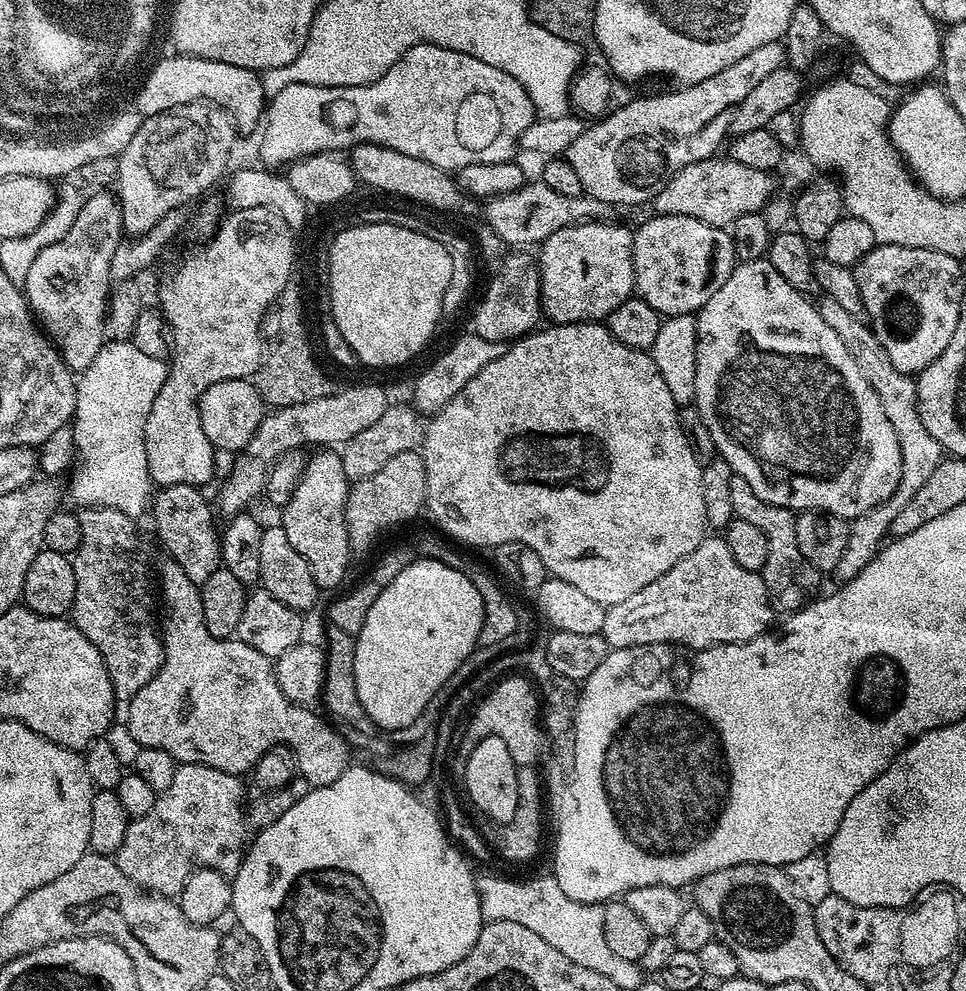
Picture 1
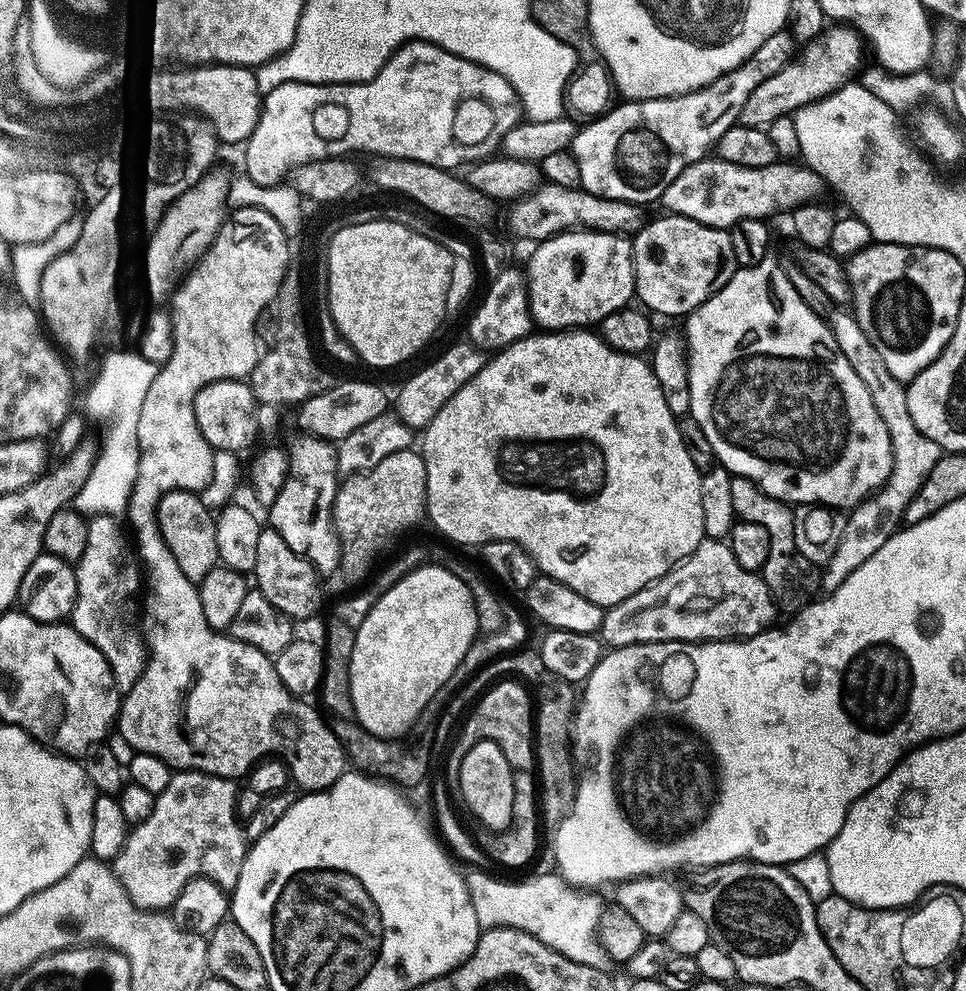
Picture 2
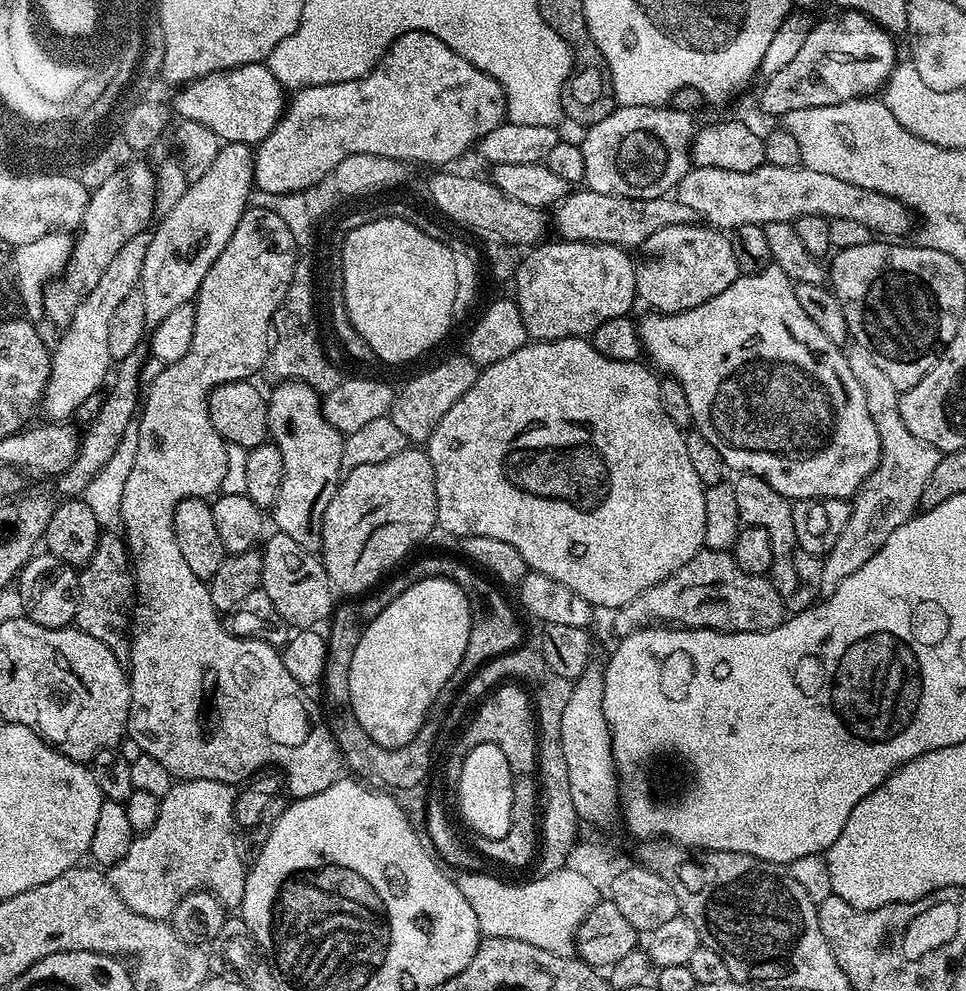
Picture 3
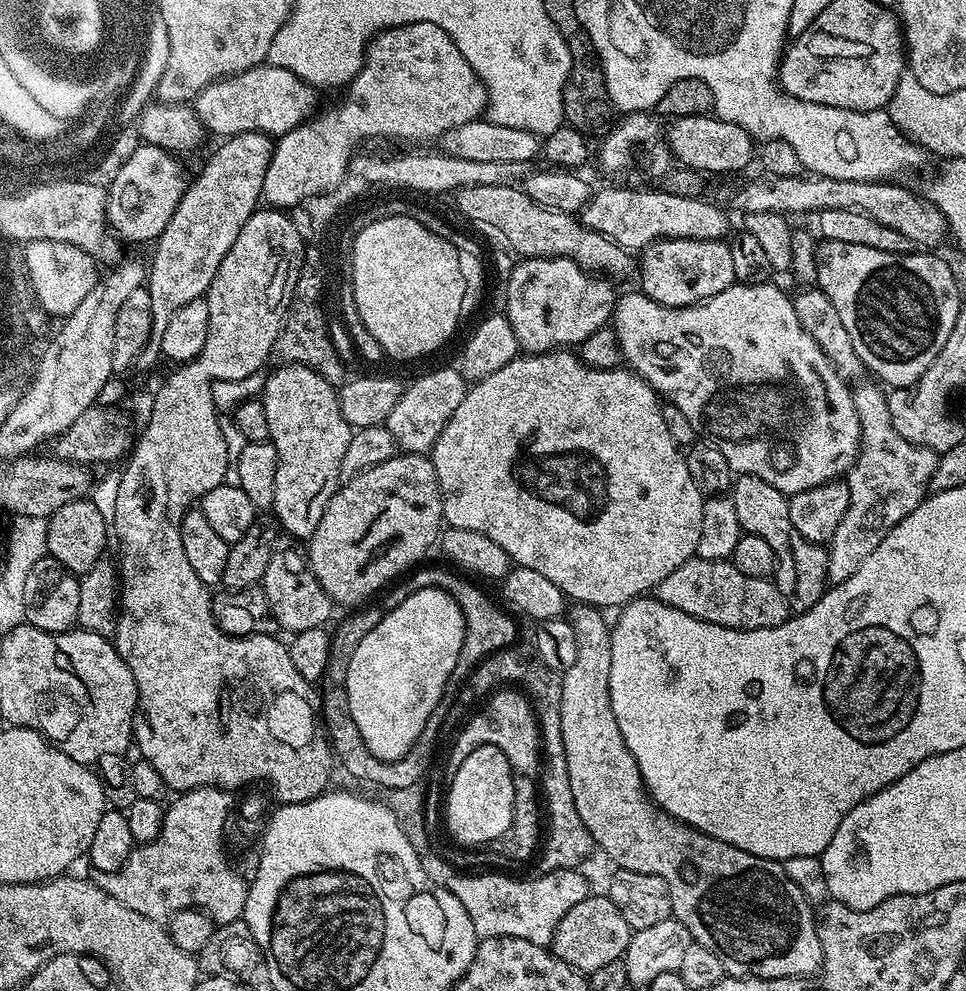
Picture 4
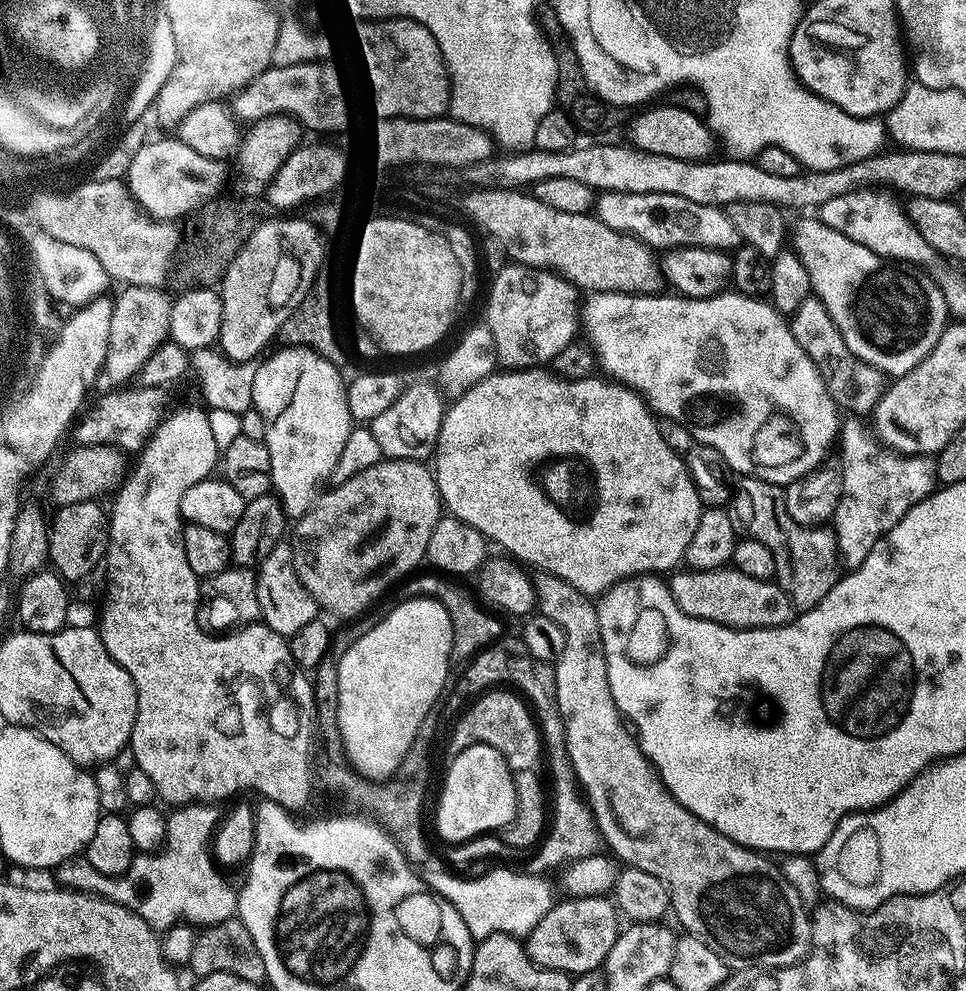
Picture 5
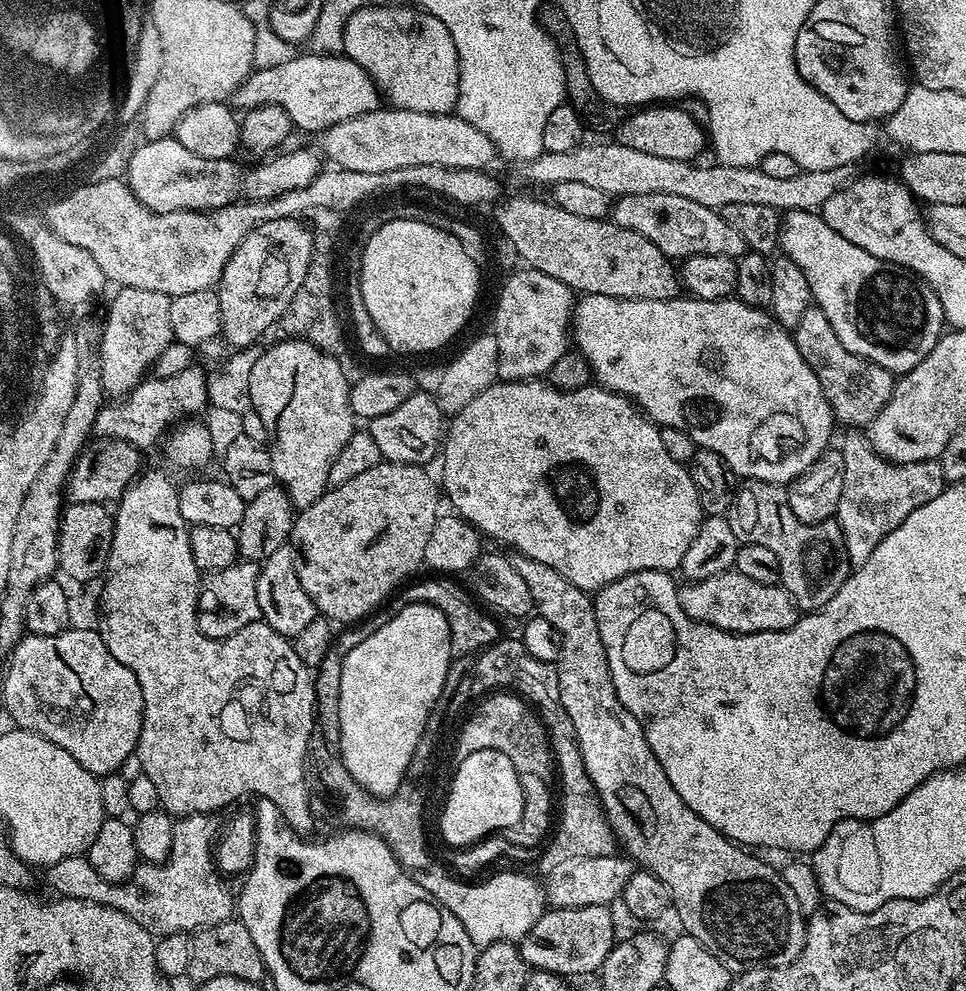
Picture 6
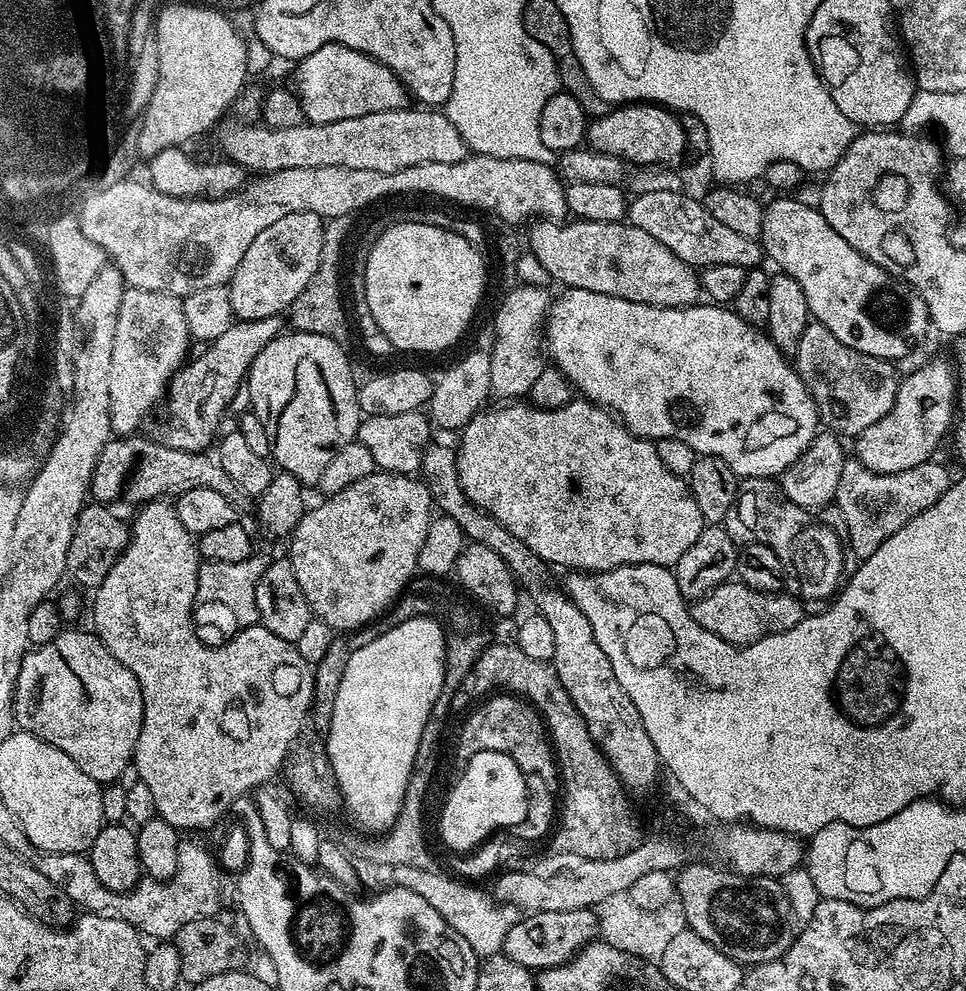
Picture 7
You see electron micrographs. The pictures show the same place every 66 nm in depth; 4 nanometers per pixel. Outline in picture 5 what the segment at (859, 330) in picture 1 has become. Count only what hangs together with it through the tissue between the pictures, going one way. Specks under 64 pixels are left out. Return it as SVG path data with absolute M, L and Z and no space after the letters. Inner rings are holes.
M848 419L843 421L838 437L838 452L840 448L838 464L842 474L844 493L838 502L838 510L832 516L830 528L836 531L834 543L839 563L845 569L851 570L862 566L862 562L866 562L866 554L870 554L870 550L874 550L876 543L883 536L887 536L890 530L894 530L894 526L898 526L898 522L902 522L902 518L906 518L906 514L910 514L910 510L914 506L918 506L918 502L922 502L936 491L938 481L936 479L936 461L931 455L905 456L904 453L896 452L895 449L888 447L878 435L874 434L869 425L867 428L860 421L863 419Z

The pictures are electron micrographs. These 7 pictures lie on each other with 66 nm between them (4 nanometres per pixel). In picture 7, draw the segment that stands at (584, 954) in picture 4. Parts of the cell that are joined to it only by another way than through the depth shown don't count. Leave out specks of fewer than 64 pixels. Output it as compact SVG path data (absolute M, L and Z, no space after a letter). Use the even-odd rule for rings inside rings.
M590 908L578 910L546 910L517 919L504 939L502 955L529 970L562 966L574 958L587 944L599 937L599 918ZM525 919L525 920L524 920Z

